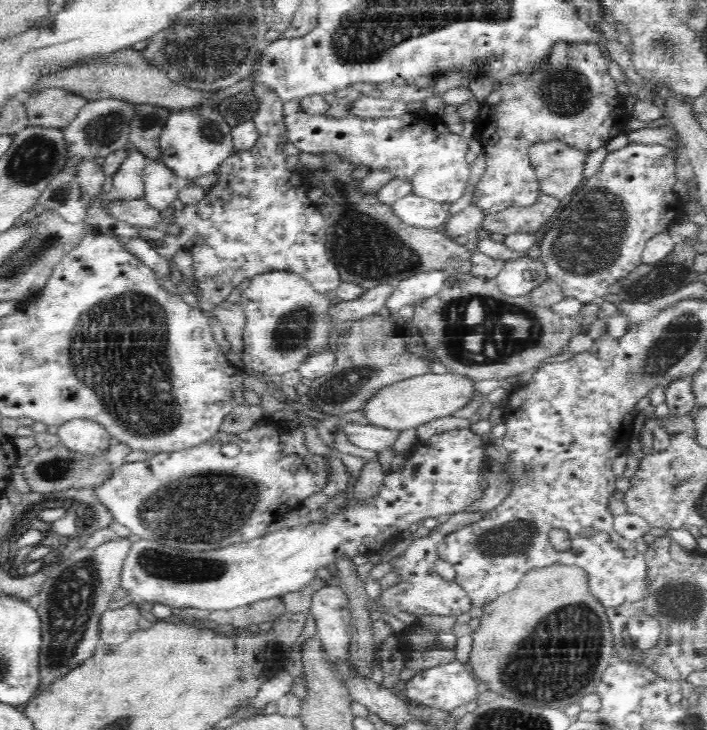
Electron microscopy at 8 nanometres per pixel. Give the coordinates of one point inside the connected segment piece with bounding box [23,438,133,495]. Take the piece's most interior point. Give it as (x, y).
(59, 468)

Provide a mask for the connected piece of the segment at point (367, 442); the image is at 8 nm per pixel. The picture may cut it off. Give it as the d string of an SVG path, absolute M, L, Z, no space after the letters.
M366 421L345 423L344 436L350 443L364 450L381 451L392 446L398 438L398 432L384 426L376 426Z

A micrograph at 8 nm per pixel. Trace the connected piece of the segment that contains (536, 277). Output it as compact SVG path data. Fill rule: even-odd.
M529 258L503 262L501 271L495 276L498 288L508 296L528 295L549 279L544 264Z

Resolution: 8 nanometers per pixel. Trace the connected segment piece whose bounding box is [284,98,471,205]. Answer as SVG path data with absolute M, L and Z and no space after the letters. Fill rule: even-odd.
M290 98L284 101L284 118L290 141L302 153L314 156L337 157L347 165L362 166L366 172L389 174L392 179L406 181L412 194L424 197L445 205L455 201L466 188L469 168L464 159L471 149L467 133L450 132L440 114L409 112L387 117L358 118L348 115L334 118L325 113L312 113L302 106L302 99Z

